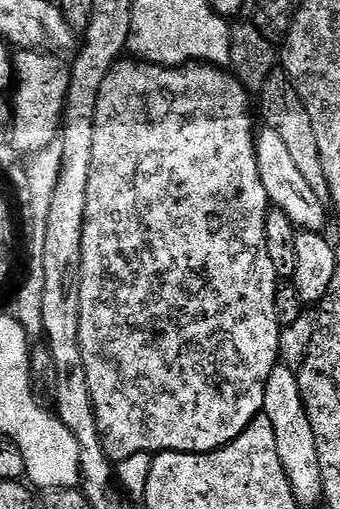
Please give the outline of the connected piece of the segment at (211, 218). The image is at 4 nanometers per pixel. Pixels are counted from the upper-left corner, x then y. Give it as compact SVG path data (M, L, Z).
M121 60L121 61L119 61L119 62L117 62L117 63L116 63L116 65L115 65L115 66L113 66L113 68L112 68L112 71L111 71L111 72L110 72L110 73L108 73L108 75L107 75L107 76L106 76L106 81L105 81L105 82L103 82L103 84L102 84L102 92L98 92L98 112L97 112L97 113L96 113L96 115L95 115L95 116L94 116L94 152L92 152L92 153L91 153L91 155L90 155L90 184L86 184L86 216L85 216L85 217L84 217L84 227L83 227L83 228L82 228L82 272L81 272L81 273L80 273L80 319L79 319L79 320L78 320L78 340L79 340L79 341L80 341L80 343L81 343L81 344L82 344L82 364L86 364L86 380L87 380L87 381L88 381L88 383L89 383L89 384L90 384L90 396L91 396L91 397L92 397L92 403L93 403L93 404L94 404L94 412L95 412L95 413L96 413L96 419L97 419L97 420L98 420L98 428L99 428L99 429L100 429L100 439L101 439L101 440L102 440L102 448L103 448L103 449L104 449L104 451L105 451L105 452L106 452L106 456L107 456L107 457L108 457L108 458L109 458L109 459L110 459L110 461L112 461L112 462L113 462L113 463L114 463L114 464L119 464L119 463L122 463L122 462L126 462L126 461L128 461L128 458L129 458L129 457L130 457L130 456L138 456L138 455L139 455L139 454L152 454L152 453L153 453L153 452L163 452L163 451L165 451L165 450L173 450L173 451L174 451L174 452L182 452L182 453L183 453L183 454L208 454L208 453L210 453L210 451L212 451L212 450L220 450L220 449L221 449L221 448L223 448L223 447L224 447L224 446L225 446L225 445L226 445L226 444L230 444L230 443L231 443L231 442L233 442L233 441L234 441L234 440L235 440L235 438L236 438L236 437L238 437L238 436L239 436L239 434L241 434L241 432L242 432L242 431L243 431L243 430L245 430L245 429L246 429L246 427L248 427L248 426L249 426L249 424L251 424L251 423L252 423L252 422L253 422L253 420L254 420L254 419L255 419L255 418L256 418L256 415L257 415L257 414L259 414L259 413L261 413L261 411L263 411L263 409L264 409L264 397L265 397L265 396L266 396L266 380L270 380L270 372L271 372L271 371L272 371L272 370L273 370L273 369L274 369L274 368L275 368L275 366L276 366L276 365L277 365L277 364L278 364L278 363L279 363L279 362L280 362L280 332L281 332L281 329L282 329L282 321L281 321L281 322L280 322L280 318L279 318L279 316L278 316L278 315L276 315L276 284L278 284L278 277L277 277L277 274L276 274L276 272L275 272L275 270L274 270L274 263L273 263L273 261L272 261L272 259L271 259L271 258L270 258L270 252L269 252L269 251L268 251L268 246L267 246L267 234L266 234L266 222L267 222L267 216L268 216L268 213L269 213L269 211L270 211L270 203L269 203L269 200L268 200L268 197L267 197L267 196L266 196L266 188L265 188L265 187L264 187L264 185L262 185L262 176L258 176L258 156L257 156L257 155L256 155L256 134L255 134L255 133L254 133L254 129L253 129L253 130L252 130L252 110L253 110L253 114L254 114L254 102L253 102L253 99L252 99L252 102L251 102L251 100L250 100L250 99L248 99L248 94L249 94L249 95L250 95L250 90L249 90L249 87L246 87L246 86L243 86L243 85L242 85L242 84L241 84L241 82L240 82L240 80L239 80L239 78L237 78L237 77L236 77L236 75L235 75L235 73L232 73L232 72L229 72L229 71L228 71L228 70L227 70L227 69L224 69L224 68L221 68L221 67L219 67L219 66L217 66L217 65L215 65L215 64L209 64L209 63L206 63L206 62L190 62L190 63L187 63L187 64L185 64L185 65L182 65L182 66L161 66L161 65L159 65L159 64L157 64L157 63L154 63L154 62L145 62L145 61L143 61L143 60L131 60L131 61L132 61L132 62L127 62L127 60Z

